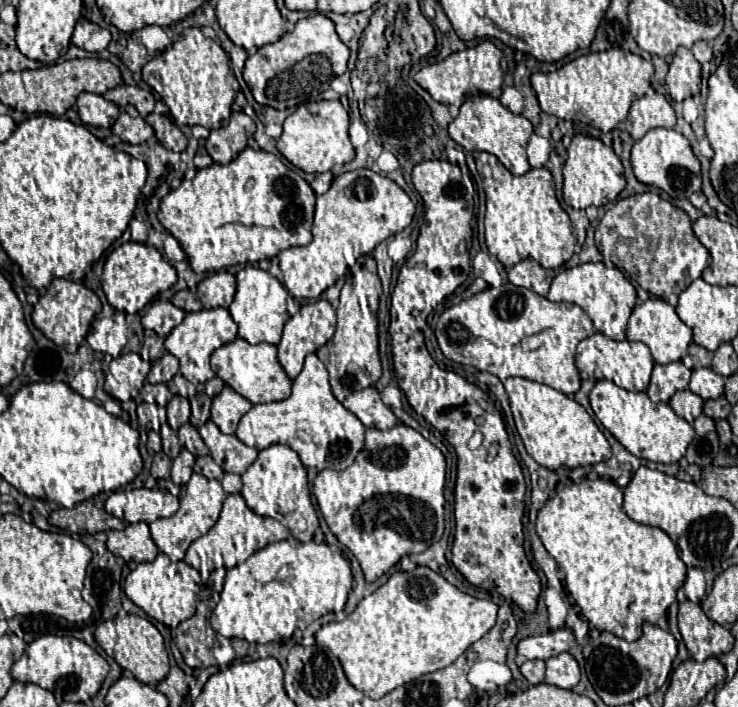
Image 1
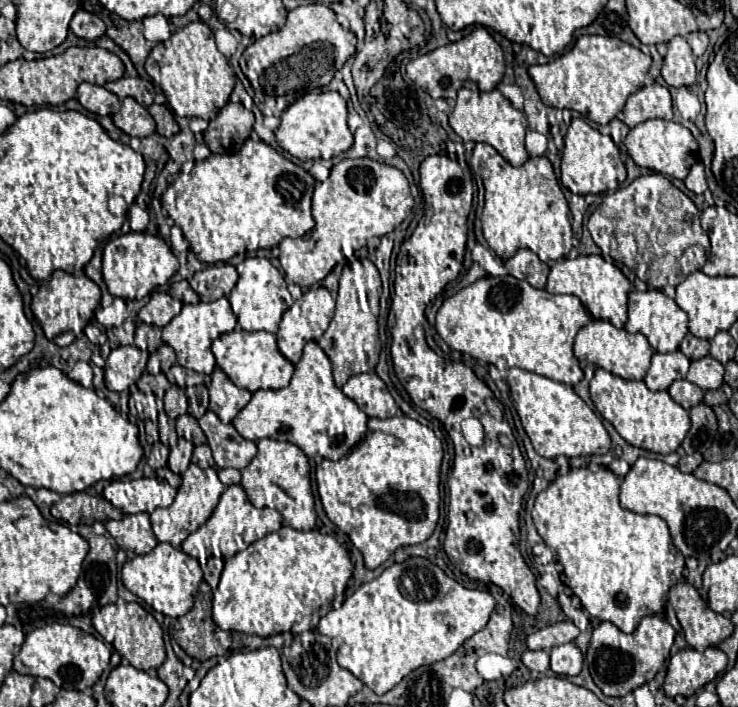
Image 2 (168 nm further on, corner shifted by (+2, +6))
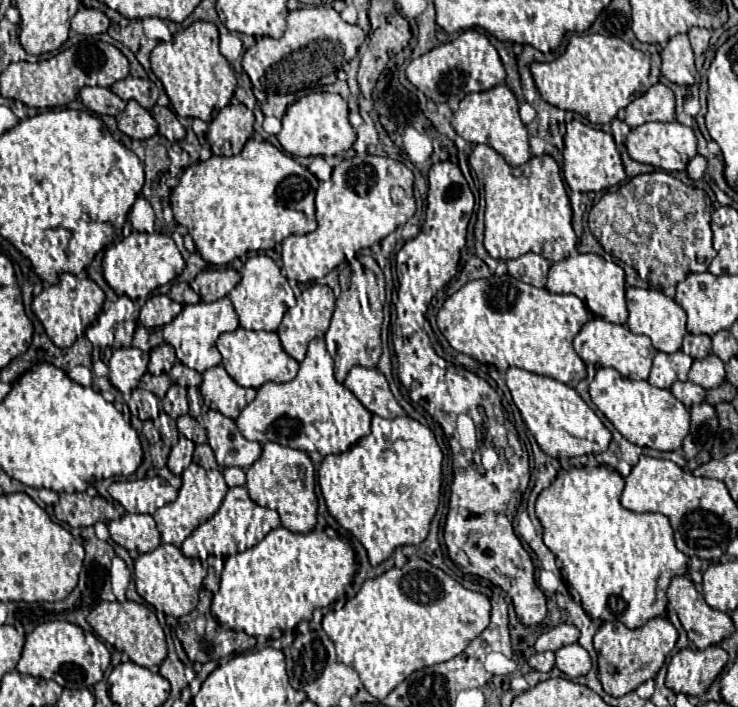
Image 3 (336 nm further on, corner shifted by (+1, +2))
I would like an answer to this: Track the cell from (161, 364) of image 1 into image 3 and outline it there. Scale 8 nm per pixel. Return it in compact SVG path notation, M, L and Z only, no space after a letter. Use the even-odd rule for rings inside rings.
M162 343L150 352L147 371L155 376L168 373L176 362L175 350L167 343Z

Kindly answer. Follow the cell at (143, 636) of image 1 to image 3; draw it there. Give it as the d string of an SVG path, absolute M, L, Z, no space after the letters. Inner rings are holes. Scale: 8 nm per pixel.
M100 602L90 614L88 624L92 630L108 644L112 644L118 652L124 652L130 656L130 660L138 666L152 668L160 666L166 658L166 638L162 626L156 620L156 614L138 602Z

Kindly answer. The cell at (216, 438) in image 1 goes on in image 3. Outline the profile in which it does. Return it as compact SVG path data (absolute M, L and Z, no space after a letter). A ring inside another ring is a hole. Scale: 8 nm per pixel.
M210 410L202 418L202 426L208 434L208 444L216 454L216 462L220 468L238 466L238 468L250 468L262 454L262 446L258 442L246 440L234 420L226 418L224 414Z

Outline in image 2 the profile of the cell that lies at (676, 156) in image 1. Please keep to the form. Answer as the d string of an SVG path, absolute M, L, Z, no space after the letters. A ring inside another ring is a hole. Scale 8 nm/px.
M645 120L629 130L625 138L625 146L629 150L629 156L635 160L635 164L649 168L653 172L661 172L669 178L683 180L689 172L689 168L697 162L697 142L689 128L673 122L673 120Z

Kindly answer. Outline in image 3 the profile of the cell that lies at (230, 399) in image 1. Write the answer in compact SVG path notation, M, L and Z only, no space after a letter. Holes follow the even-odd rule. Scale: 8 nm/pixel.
M214 366L206 370L202 376L204 380L200 392L204 396L204 404L212 410L222 412L232 420L236 420L238 414L244 410L244 406L252 402L256 396L254 388L238 386L222 366Z

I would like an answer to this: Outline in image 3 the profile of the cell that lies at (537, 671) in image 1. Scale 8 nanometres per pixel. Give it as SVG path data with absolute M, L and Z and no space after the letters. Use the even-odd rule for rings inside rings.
M542 652L542 654L534 654L528 660L530 668L538 670L538 672L550 672L554 668L554 652Z

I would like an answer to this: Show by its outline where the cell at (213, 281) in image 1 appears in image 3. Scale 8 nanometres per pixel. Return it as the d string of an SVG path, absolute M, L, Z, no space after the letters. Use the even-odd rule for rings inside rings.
M216 268L200 272L192 280L192 290L202 298L202 302L216 302L228 296L240 282L240 274L232 268Z

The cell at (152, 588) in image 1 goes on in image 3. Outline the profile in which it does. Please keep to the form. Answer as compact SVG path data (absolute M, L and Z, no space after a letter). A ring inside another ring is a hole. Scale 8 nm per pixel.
M160 544L156 550L148 554L140 554L134 560L134 584L136 592L152 604L158 612L164 612L166 616L186 616L198 606L198 594L202 588L206 572L202 570L198 560L186 558L176 546L172 544Z

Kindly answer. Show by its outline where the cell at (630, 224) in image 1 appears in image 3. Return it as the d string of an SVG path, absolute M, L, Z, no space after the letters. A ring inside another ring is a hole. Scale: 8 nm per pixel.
M650 172L632 178L622 184L614 192L606 192L600 202L596 202L588 214L588 226L594 238L602 244L604 252L612 254L620 262L632 266L642 280L650 286L664 290L668 286L676 286L692 272L706 272L716 250L712 248L712 230L710 230L710 214L712 202L710 198L698 190L682 184L668 172Z

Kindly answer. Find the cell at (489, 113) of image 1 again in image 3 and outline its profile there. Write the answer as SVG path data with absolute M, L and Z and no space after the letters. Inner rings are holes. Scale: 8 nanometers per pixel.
M498 84L486 92L468 94L454 112L454 130L470 144L492 146L510 166L526 164L532 158L528 148L528 130L518 116L518 102L506 84Z

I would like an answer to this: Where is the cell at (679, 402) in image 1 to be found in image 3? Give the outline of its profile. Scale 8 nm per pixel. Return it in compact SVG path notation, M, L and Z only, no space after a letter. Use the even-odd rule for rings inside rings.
M674 382L670 392L686 406L692 408L694 404L702 404L706 398L706 390L694 382Z

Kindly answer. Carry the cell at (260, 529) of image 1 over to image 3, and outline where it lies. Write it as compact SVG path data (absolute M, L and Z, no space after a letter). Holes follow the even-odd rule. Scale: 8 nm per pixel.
M236 486L236 488L230 488L222 500L222 506L218 508L218 512L208 520L204 522L202 526L198 526L182 544L182 552L188 556L188 558L200 558L206 562L206 558L210 556L234 556L238 552L244 552L246 548L252 548L254 544L258 544L270 530L278 528L280 526L280 518L278 518L278 512L274 510L268 510L268 508L262 508L258 504L254 504L246 492L246 488L242 486ZM202 548L206 550L206 556L202 558Z

